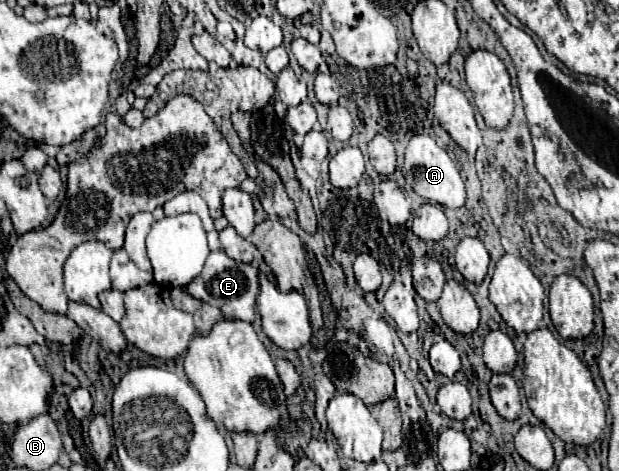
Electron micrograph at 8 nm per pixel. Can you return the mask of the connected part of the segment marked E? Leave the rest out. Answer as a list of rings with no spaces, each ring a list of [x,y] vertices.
[[[214,251],[208,255],[202,273],[192,279],[186,287],[186,293],[218,307],[226,319],[240,319],[252,323],[256,319],[256,297],[258,297],[258,269],[248,263],[236,263],[224,251]]]

